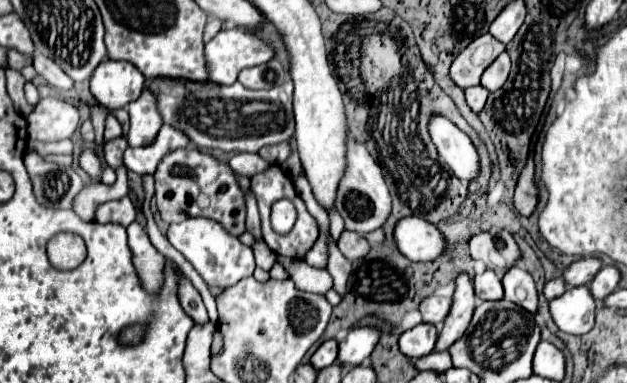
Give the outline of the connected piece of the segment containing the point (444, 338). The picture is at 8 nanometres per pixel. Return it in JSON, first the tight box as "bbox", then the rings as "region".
{"bbox":[436,273,476,351],"region":[[[466,273],[458,275],[456,279],[456,293],[454,293],[454,303],[452,309],[444,321],[444,327],[438,335],[436,351],[448,351],[452,343],[462,339],[466,329],[470,327],[470,319],[474,315],[476,307],[476,295],[474,295],[474,285],[468,279]]]}

